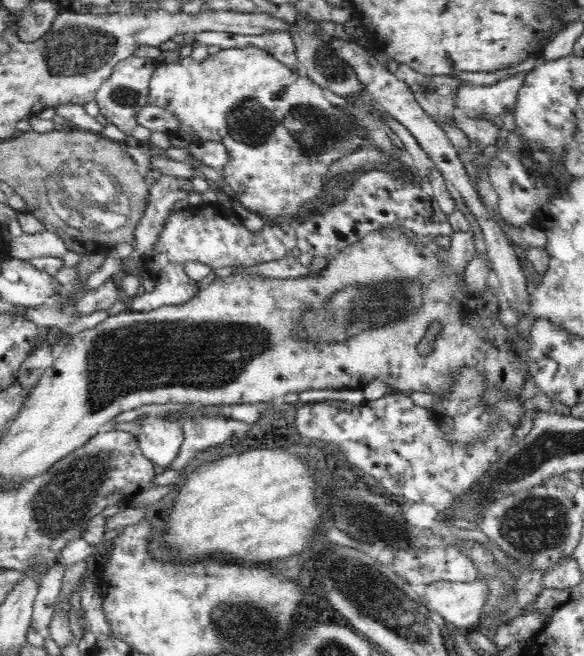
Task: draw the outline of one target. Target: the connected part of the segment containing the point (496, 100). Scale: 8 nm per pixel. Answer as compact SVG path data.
M528 71L518 72L488 86L462 84L454 97L455 106L471 119L496 118L502 112L510 112L515 109L526 74Z

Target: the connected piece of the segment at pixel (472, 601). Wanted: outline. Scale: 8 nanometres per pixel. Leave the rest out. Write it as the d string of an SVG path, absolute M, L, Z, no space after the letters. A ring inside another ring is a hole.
M485 580L468 582L436 581L425 588L424 606L438 612L447 624L467 631L478 623L489 588Z

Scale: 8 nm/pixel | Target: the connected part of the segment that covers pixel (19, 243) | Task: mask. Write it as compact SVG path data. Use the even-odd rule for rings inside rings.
M44 230L36 234L23 233L21 236L10 235L8 255L20 260L52 256L62 258L67 251L67 244L56 233Z

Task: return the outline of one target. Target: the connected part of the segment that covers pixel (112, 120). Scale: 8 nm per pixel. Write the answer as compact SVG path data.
M136 54L128 56L119 62L112 72L112 76L98 88L95 101L99 106L99 113L106 118L106 122L117 126L126 136L133 134L138 124L136 111L149 104L149 82L158 59L138 57Z

